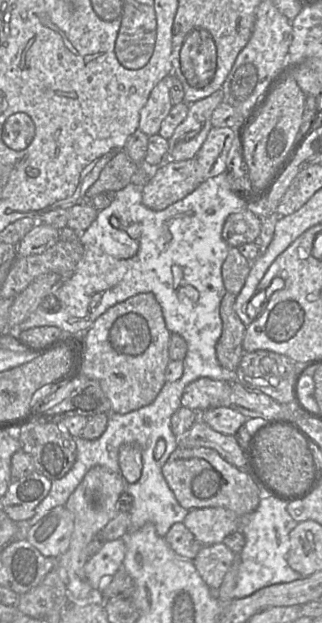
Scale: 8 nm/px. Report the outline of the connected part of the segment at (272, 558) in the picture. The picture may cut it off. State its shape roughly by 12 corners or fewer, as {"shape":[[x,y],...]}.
{"shape":[[263,493],[242,518],[232,599],[305,578],[287,563],[298,524]]}

